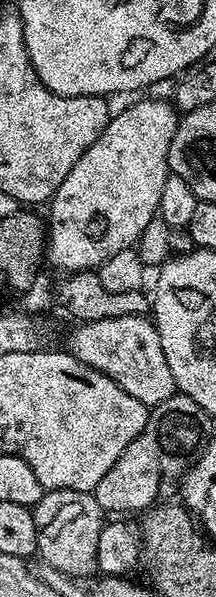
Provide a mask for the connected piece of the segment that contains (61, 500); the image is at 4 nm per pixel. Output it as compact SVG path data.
M55 488L46 491L45 496L32 509L35 518L38 557L42 556L48 567L68 576L88 577L97 562L97 539L107 523L106 513L95 502L92 492Z

